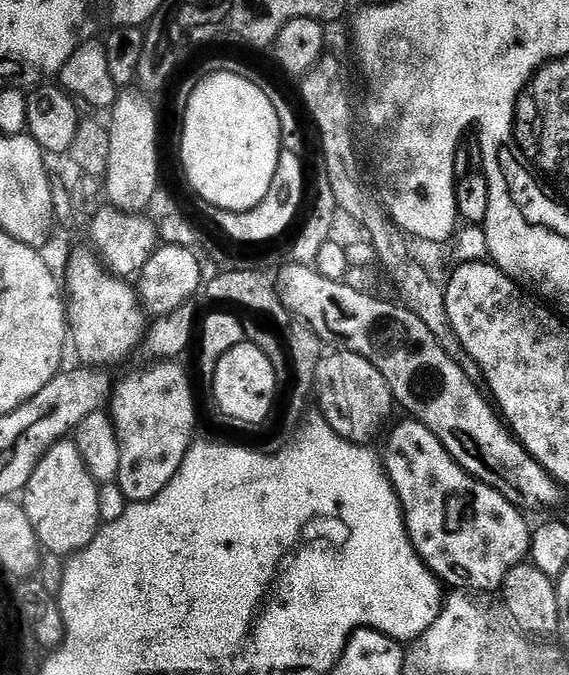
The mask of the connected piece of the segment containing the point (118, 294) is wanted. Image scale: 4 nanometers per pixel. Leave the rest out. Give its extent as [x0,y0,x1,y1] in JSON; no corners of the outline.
[66,247,146,366]

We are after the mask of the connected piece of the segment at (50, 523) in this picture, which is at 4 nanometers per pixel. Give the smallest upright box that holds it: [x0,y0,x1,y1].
[22,438,102,558]

